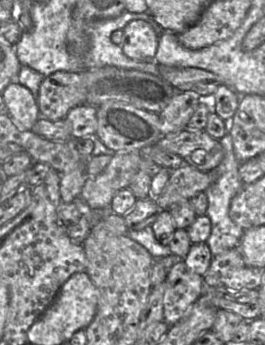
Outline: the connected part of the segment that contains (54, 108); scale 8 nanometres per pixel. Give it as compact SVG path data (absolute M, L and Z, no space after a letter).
M54 72L44 77L39 87L40 117L63 120L72 108L86 103L86 96L82 72Z

